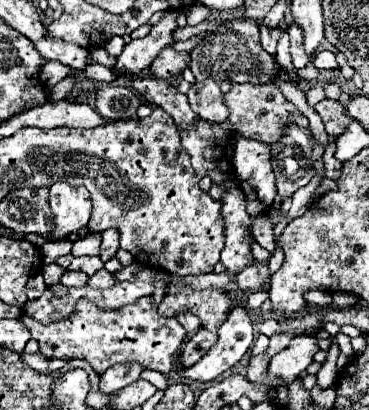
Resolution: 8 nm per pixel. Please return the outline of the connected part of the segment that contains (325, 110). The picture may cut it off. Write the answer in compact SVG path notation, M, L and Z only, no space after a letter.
M322 100L314 106L314 110L320 114L320 118L324 120L324 126L326 126L326 134L330 138L338 138L346 126L352 122L346 112L344 112L344 106L338 102L338 100Z

